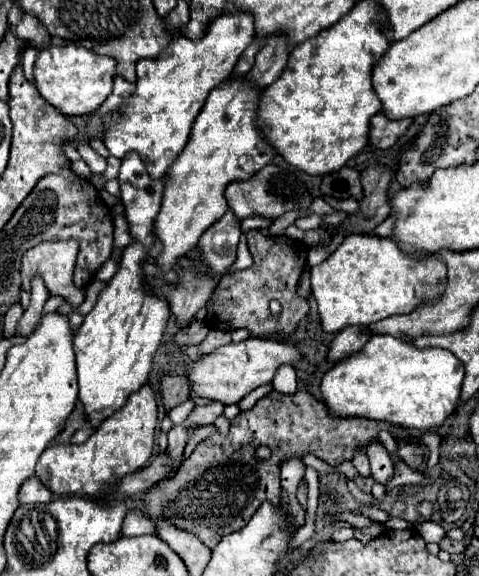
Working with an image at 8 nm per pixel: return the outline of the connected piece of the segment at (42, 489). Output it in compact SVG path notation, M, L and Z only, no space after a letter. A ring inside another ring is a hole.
M30 476L22 486L20 486L20 494L18 494L22 504L38 504L38 502L50 502L52 500L52 492L46 488L46 484L42 484L36 476Z

